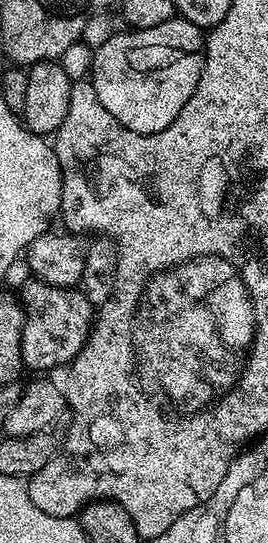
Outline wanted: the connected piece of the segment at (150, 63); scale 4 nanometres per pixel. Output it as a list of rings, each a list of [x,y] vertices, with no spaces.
[[[181,18],[160,22],[160,26],[151,28],[115,32],[112,38],[108,38],[108,42],[104,42],[104,46],[100,46],[93,53],[92,83],[96,98],[100,102],[100,106],[104,106],[104,110],[108,110],[108,114],[112,114],[112,118],[116,118],[116,122],[120,122],[120,126],[124,126],[136,134],[145,136],[156,134],[160,130],[172,126],[176,114],[180,114],[180,110],[184,110],[188,98],[192,98],[192,94],[200,82],[200,74],[204,70],[205,50],[206,36],[203,29]]]

